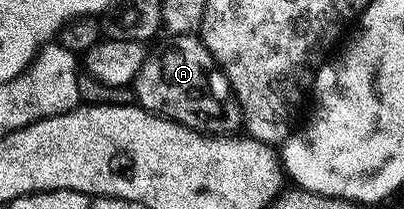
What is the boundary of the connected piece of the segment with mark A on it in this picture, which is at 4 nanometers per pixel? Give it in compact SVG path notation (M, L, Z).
M177 35L172 40L158 53L150 52L143 67L139 67L137 77L131 83L136 104L149 113L166 117L169 121L178 121L198 133L221 135L232 130L229 129L233 125L232 119L221 113L216 95L209 90L209 72L215 69L215 62L200 36Z

